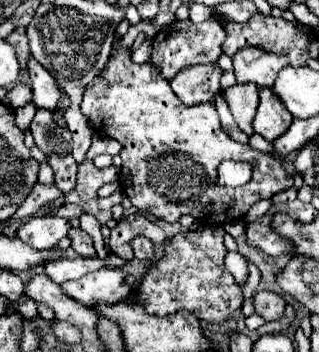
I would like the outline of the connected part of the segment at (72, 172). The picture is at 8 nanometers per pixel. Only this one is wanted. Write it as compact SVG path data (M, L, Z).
M37 109L37 115L31 123L31 135L35 137L35 145L47 155L47 161L55 175L55 185L69 193L75 189L77 163L71 155L73 137L67 127L59 127L53 121L53 111Z

